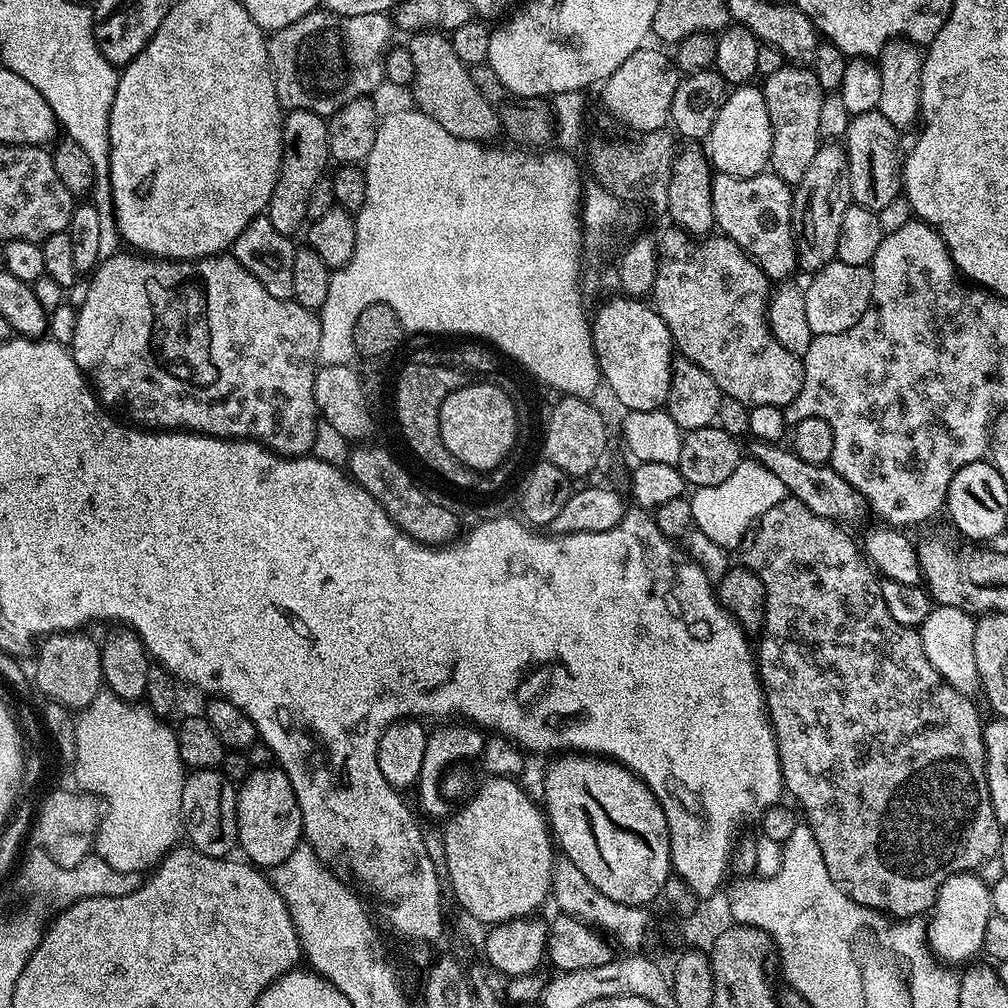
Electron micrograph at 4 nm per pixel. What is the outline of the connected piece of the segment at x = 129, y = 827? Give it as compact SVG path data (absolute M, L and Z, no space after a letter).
M101 690L94 698L94 702L90 702L90 706L83 708L79 715L75 717L75 721L77 756L74 761L74 768L76 768L76 780L80 783L77 785L83 791L91 792L93 796L99 798L106 805L106 811L103 813L100 822L100 829L96 832L95 855L102 857L106 862L110 862L110 866L114 866L114 870L126 870L127 872L144 874L149 870L155 869L156 865L164 859L164 855L177 847L179 840L176 839L181 839L182 836L182 786L184 785L186 769L183 762L180 761L175 731L171 727L168 729L164 725L167 723L161 717L155 716L152 713L152 709L143 703L123 700L109 690Z

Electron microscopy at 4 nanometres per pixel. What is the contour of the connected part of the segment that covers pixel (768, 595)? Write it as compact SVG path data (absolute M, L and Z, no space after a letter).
M785 498L782 502L778 502L778 506L770 506L770 510L766 510L766 514L760 516L758 523L751 529L750 535L743 541L742 553L744 552L744 559L742 559L742 564L745 568L760 576L762 582L765 584L764 625L758 636L760 638L760 648L758 644L760 682L764 686L764 701L768 704L768 716L772 719L772 729L776 732L776 745L780 754L780 773L784 776L784 786L787 795L789 797L792 795L804 807L805 817L803 816L803 819L806 821L808 827L812 829L814 838L818 842L818 850L822 850L822 858L826 858L826 870L830 870L830 878L834 878L837 886L850 899L867 908L873 908L875 912L882 912L885 916L895 918L897 921L920 918L936 903L936 896L940 892L940 887L950 877L957 876L959 872L972 872L976 870L976 867L983 860L988 860L991 856L993 859L1000 850L1002 825L998 822L998 818L992 809L992 803L990 802L990 790L988 789L988 779L986 778L984 724L982 723L982 719L980 720L979 710L972 705L973 701L969 697L962 695L958 690L954 690L954 686L950 686L950 682L946 682L942 678L942 674L938 674L938 670L934 670L934 666L930 666L930 658L926 658L926 650L922 650L922 638L919 631L902 626L902 622L894 622L894 618L890 618L890 610L886 610L886 602L882 599L882 590L880 589L881 577L877 575L872 565L868 563L861 545L857 541L855 544L840 528L843 527L837 521L822 518L818 514L814 514L814 510L810 510L802 502Z

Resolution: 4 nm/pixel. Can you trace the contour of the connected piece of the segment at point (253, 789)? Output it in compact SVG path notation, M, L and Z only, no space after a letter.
M253 768L243 784L239 785L236 794L236 821L239 851L244 851L243 855L255 867L271 870L286 862L290 854L294 854L294 850L302 842L304 823L296 791L292 789L290 778L283 768Z

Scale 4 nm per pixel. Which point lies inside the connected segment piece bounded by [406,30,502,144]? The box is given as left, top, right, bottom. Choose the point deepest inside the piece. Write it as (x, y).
(444, 89)

